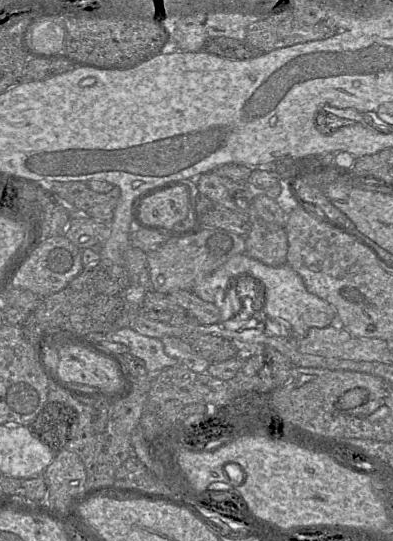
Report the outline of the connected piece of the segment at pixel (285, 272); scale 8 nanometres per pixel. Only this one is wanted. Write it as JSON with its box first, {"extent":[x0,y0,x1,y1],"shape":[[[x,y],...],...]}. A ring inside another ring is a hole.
{"extent":[192,253,337,337],"shape":[[[246,253],[232,256],[212,273],[204,276],[192,287],[192,292],[204,301],[223,305],[233,280],[237,277],[252,279],[260,283],[264,291],[264,298],[260,304],[264,313],[271,319],[281,320],[296,337],[304,337],[311,328],[323,328],[337,322],[335,308],[308,291],[302,277],[287,263],[273,267],[259,260],[251,258]]]}

